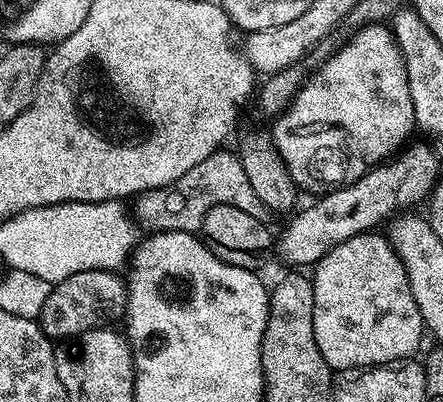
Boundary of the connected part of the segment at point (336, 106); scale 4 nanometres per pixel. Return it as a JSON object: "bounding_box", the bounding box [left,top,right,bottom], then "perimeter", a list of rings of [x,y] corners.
{"bounding_box":[271,25,416,192],"perimeter":[[[369,25],[355,32],[340,50],[329,55],[315,71],[283,115],[275,120],[271,142],[297,188],[319,192],[361,179],[370,168],[397,154],[416,127],[406,65],[396,38],[384,25]]]}

